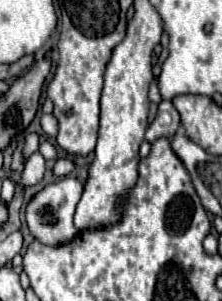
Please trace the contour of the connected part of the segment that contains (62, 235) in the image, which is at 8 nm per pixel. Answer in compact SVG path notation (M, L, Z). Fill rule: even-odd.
M62 177L50 185L46 185L42 191L38 191L26 205L26 225L30 229L30 235L40 241L42 245L62 245L66 241L72 241L78 235L78 229L72 223L76 205L82 197L82 183L76 177Z

